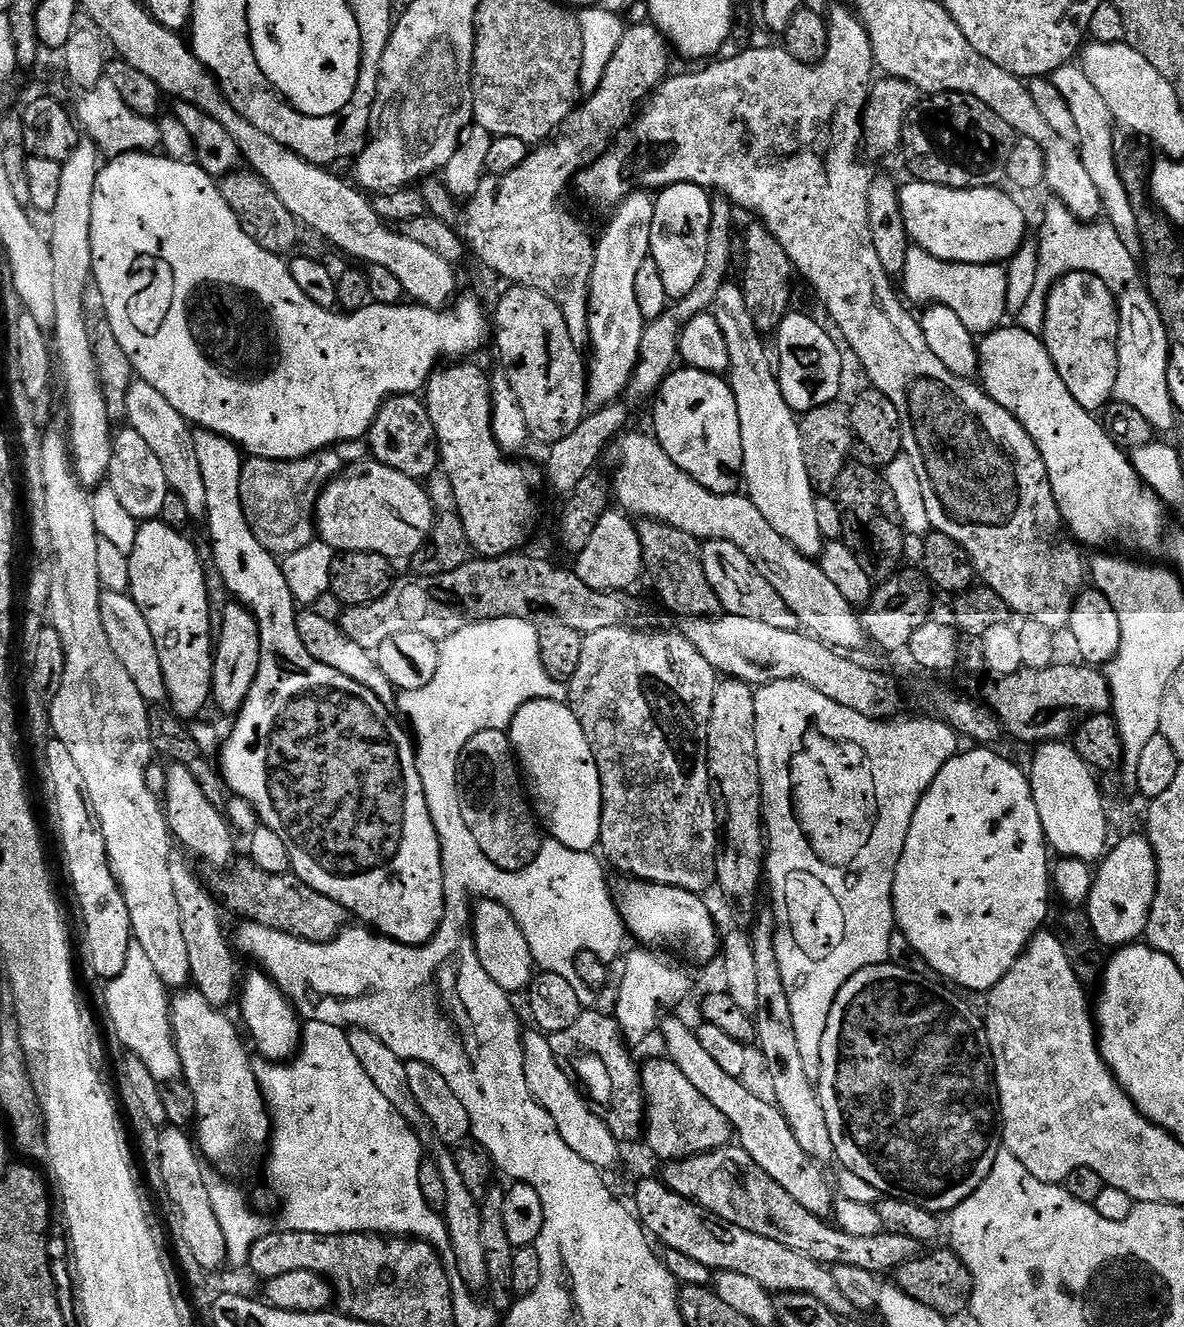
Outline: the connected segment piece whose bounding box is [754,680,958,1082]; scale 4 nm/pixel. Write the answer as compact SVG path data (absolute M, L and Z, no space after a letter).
M783 680L782 682L761 684L755 689L755 693L754 718L756 719L756 753L758 754L758 766L760 767L762 819L766 829L766 884L767 887L768 884L772 887L772 901L770 901L770 907L776 914L778 970L782 970L782 986L786 986L786 998L790 998L790 1014L794 1018L794 1035L800 1040L800 1047L798 1050L802 1054L802 1063L806 1066L806 1074L809 1079L816 1082L820 1079L822 1034L826 1034L826 1022L830 1018L830 1010L834 1006L836 995L840 993L842 986L846 986L846 982L850 982L850 978L854 978L854 974L858 974L858 970L889 963L888 955L890 954L890 938L892 937L892 933L897 931L896 915L894 914L894 906L892 905L892 891L894 890L894 874L898 870L898 858L902 858L902 846L906 846L906 834L910 830L910 822L914 818L914 810L918 806L918 802L924 797L926 790L934 782L938 770L942 770L942 766L946 766L946 762L949 758L957 755L958 747L956 748L956 743L958 743L958 737L954 729L942 726L938 720L933 720L931 718L925 719L925 717L920 714L915 714L916 716L907 716L907 714L904 714L899 718L893 718L891 720L871 720L862 714L858 714L854 710L846 710L846 706L838 706L838 702L830 702L830 698L826 698L826 694L818 694L818 690L814 690L810 686L806 686L797 680Z

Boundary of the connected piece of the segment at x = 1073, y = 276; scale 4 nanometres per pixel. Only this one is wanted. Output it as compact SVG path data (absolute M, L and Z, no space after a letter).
M1066 272L1044 302L1044 345L1062 382L1066 382L1066 390L1070 390L1070 398L1093 414L1113 399L1118 382L1120 312L1116 309L1117 299L1117 293L1111 292L1102 278L1089 272Z

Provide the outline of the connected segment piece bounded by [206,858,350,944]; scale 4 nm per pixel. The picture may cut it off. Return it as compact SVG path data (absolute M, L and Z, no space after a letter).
M237 859L230 870L212 870L206 876L209 892L227 911L229 908L234 915L244 916L240 918L258 926L270 926L270 930L278 930L282 934L319 944L334 939L349 927L349 912L341 904L334 902L334 898L318 894L318 890L306 886L306 882L302 882L294 874L270 874L256 867L252 859L243 859Z

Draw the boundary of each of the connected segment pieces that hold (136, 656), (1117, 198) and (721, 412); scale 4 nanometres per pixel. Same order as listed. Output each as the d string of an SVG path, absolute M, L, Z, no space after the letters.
M105 591L100 594L100 609L110 646L114 646L114 654L118 654L118 662L122 662L126 674L130 674L138 694L142 694L150 706L163 705L167 701L168 690L166 678L162 674L162 658L158 658L158 646L154 646L154 634L150 634L150 626L146 626L142 610L138 610L128 592Z
M1069 62L1061 66L1057 72L1052 73L1050 79L1053 86L1066 98L1066 106L1070 106L1070 114L1074 118L1074 123L1078 126L1078 147L1082 166L1086 166L1086 171L1090 173L1090 179L1094 181L1094 186L1098 189L1098 194L1104 203L1102 212L1107 223L1112 225L1114 230L1118 230L1118 238L1122 238L1126 250L1134 257L1141 255L1138 223L1134 216L1134 209L1130 204L1130 196L1126 194L1122 178L1119 177L1118 166L1116 165L1116 155L1118 143L1116 136L1112 133L1114 121L1110 114L1110 106L1102 99L1102 94L1094 90L1094 84L1090 78L1086 78L1083 67Z
M681 367L665 378L655 404L652 424L662 450L666 450L672 461L690 474L694 482L706 486L706 490L723 496L733 495L742 484L744 455L738 406L727 379L714 372Z

